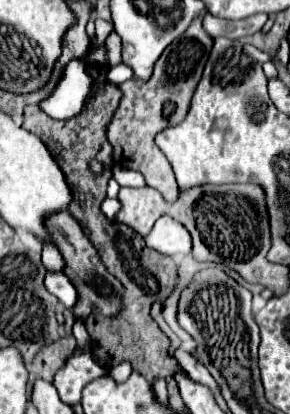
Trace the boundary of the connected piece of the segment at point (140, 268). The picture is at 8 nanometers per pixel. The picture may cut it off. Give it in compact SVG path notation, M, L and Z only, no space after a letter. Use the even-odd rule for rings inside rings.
M86 63L88 75L94 79L92 87L92 97L80 111L80 115L66 119L66 121L56 121L44 115L36 105L26 105L24 107L24 123L22 127L28 129L30 133L38 135L42 143L48 147L50 155L62 169L68 187L72 191L72 201L68 205L70 215L82 225L84 233L88 235L90 243L96 247L102 263L106 269L122 283L124 293L122 293L122 309L114 317L106 315L92 315L84 319L84 325L90 333L92 339L92 351L100 361L106 363L106 367L114 367L118 363L128 361L132 369L140 371L148 381L154 377L166 377L176 371L180 371L178 363L174 357L168 355L168 345L170 339L158 329L158 325L150 317L150 305L158 297L168 297L176 279L176 265L170 257L160 255L158 251L146 247L144 239L136 235L130 227L118 225L110 219L104 217L100 211L100 203L106 197L106 185L108 179L112 177L110 165L112 165L112 145L106 139L106 127L120 103L122 91L118 85L108 83L106 75L110 71L110 65L106 63ZM90 159L100 159L102 163L108 165L108 169L102 175L94 175L90 171Z

